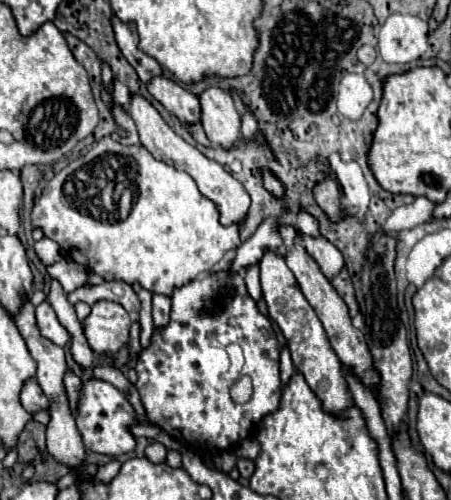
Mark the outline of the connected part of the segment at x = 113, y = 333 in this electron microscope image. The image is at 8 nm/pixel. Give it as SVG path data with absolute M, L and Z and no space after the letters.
M101 300L101 302L95 302L91 306L91 314L83 320L83 334L85 334L91 350L95 350L95 352L115 352L123 344L127 344L129 326L131 326L131 318L121 304Z

